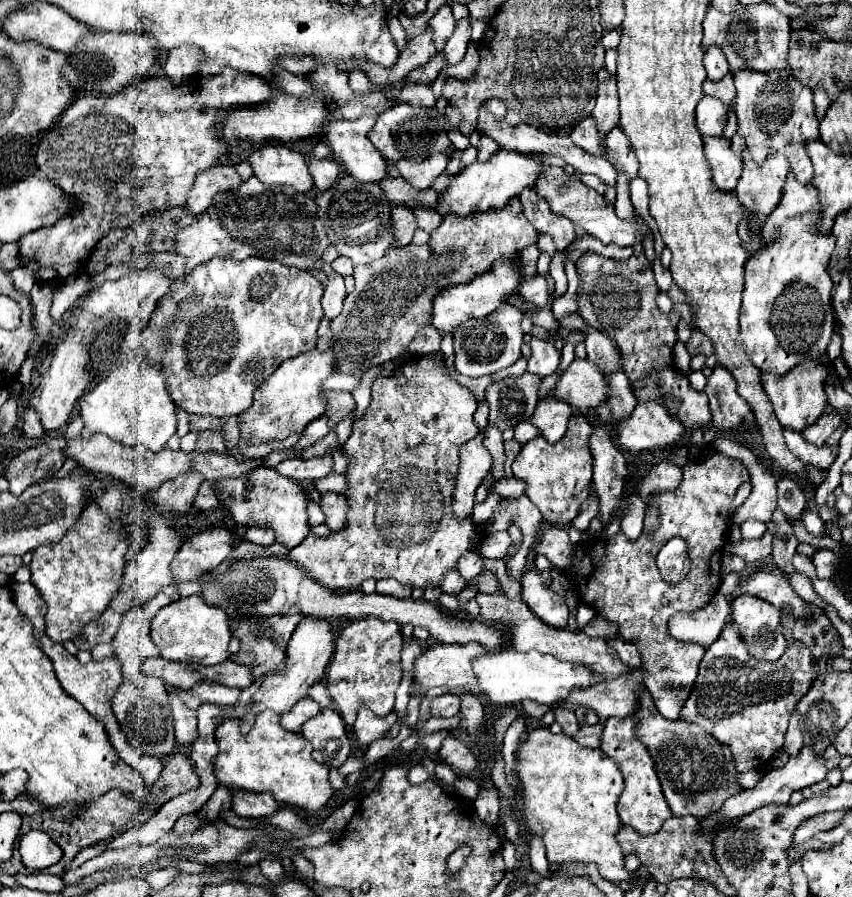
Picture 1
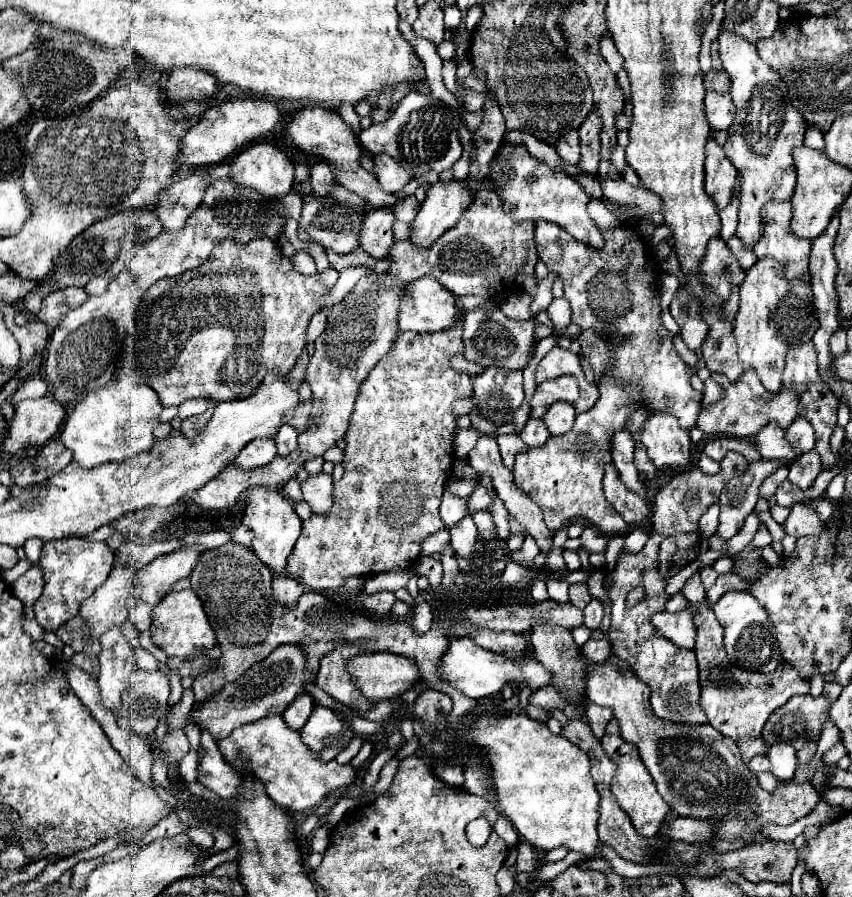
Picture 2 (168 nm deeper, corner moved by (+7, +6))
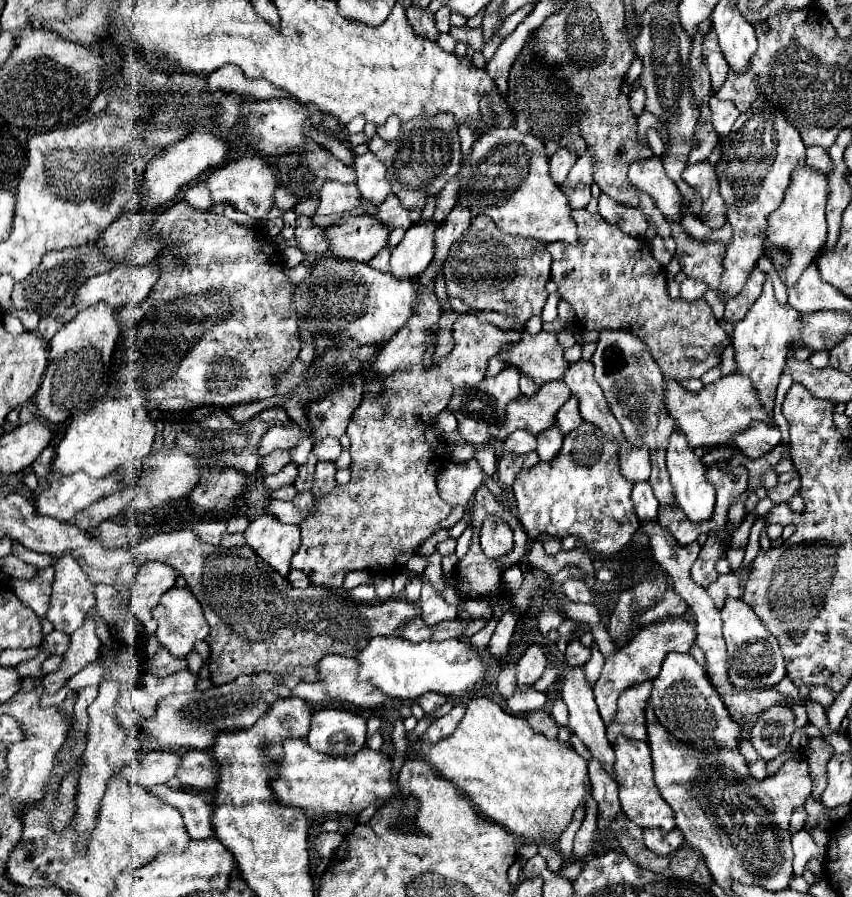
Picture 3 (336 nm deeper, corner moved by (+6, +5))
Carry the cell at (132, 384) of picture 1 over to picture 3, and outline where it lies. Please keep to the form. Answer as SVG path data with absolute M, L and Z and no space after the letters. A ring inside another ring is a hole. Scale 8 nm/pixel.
M127 397L127 399L103 399L87 413L79 413L73 417L73 423L67 427L65 437L57 447L57 455L53 459L53 475L71 475L75 471L85 471L91 477L105 477L115 473L117 469L125 469L125 473L141 473L143 459L151 453L155 441L155 427L145 411L145 399L141 397Z

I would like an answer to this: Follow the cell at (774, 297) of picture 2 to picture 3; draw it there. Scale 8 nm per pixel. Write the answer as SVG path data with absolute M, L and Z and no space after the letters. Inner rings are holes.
M767 279L765 289L761 297L755 301L755 305L749 309L743 321L735 323L733 331L733 349L735 349L735 363L737 373L751 379L759 401L767 409L769 415L773 415L773 403L775 403L775 389L781 377L781 369L785 367L785 359L789 355L789 343L799 339L801 329L801 313L797 313L793 307L777 303L773 295L773 285Z

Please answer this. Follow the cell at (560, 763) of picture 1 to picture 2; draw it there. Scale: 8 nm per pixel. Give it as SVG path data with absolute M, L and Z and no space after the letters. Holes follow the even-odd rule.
M506 714L506 716L480 716L476 724L466 734L468 744L474 744L486 750L486 758L492 768L494 786L498 794L498 806L502 816L506 816L516 832L530 842L536 850L554 850L554 848L568 848L574 852L584 854L588 860L600 856L602 842L598 838L598 804L600 794L592 780L590 768L592 760L586 752L580 752L576 744L566 740L564 736L556 736L548 730L544 722L532 720L526 714Z

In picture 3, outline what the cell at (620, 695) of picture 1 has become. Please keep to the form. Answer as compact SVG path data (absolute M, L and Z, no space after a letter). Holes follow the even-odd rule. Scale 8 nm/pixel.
M519 685L517 691L513 693L513 697L507 699L507 707L509 707L509 711L513 715L539 711L545 703L547 703L545 693L539 693L533 687L529 687L529 685Z

